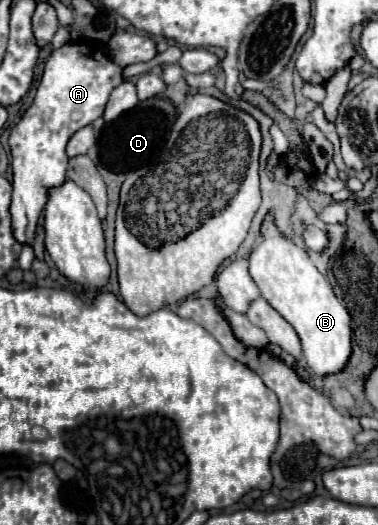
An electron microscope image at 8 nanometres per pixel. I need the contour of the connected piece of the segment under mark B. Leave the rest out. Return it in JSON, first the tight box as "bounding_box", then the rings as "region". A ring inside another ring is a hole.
{"bounding_box":[248,213,352,375],"region":[[[266,213],[262,225],[260,225],[260,237],[262,241],[258,241],[248,257],[248,271],[250,277],[254,279],[254,283],[258,285],[262,297],[296,329],[296,333],[302,339],[302,353],[306,363],[310,365],[310,369],[316,375],[328,375],[328,373],[338,373],[344,369],[352,347],[350,347],[350,335],[352,335],[352,327],[350,327],[350,315],[346,311],[346,307],[336,299],[330,283],[324,279],[324,275],[316,269],[316,265],[312,263],[308,251],[304,247],[298,247],[292,239],[288,239],[278,225],[274,223],[276,217],[274,213]]]}

